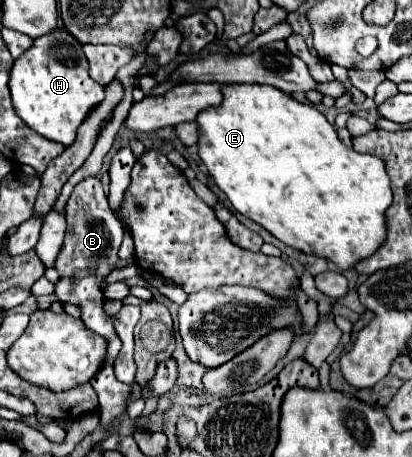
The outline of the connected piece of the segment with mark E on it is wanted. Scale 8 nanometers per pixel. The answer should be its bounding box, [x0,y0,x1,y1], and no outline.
[195,82,391,270]

